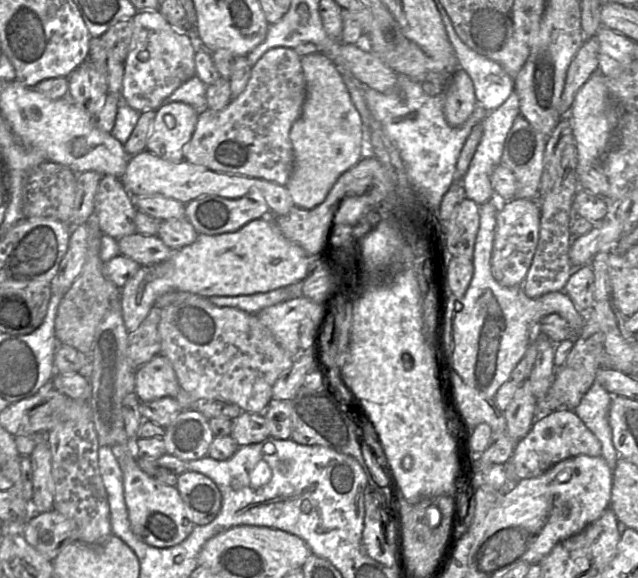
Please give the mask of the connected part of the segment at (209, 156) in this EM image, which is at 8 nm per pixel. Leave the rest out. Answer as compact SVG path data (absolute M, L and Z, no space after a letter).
M278 47L268 50L251 68L245 90L222 110L198 111L194 133L185 146L184 160L204 166L212 171L243 175L286 185L294 167L294 152L290 130L299 118L306 98L306 83L301 57L292 48Z

